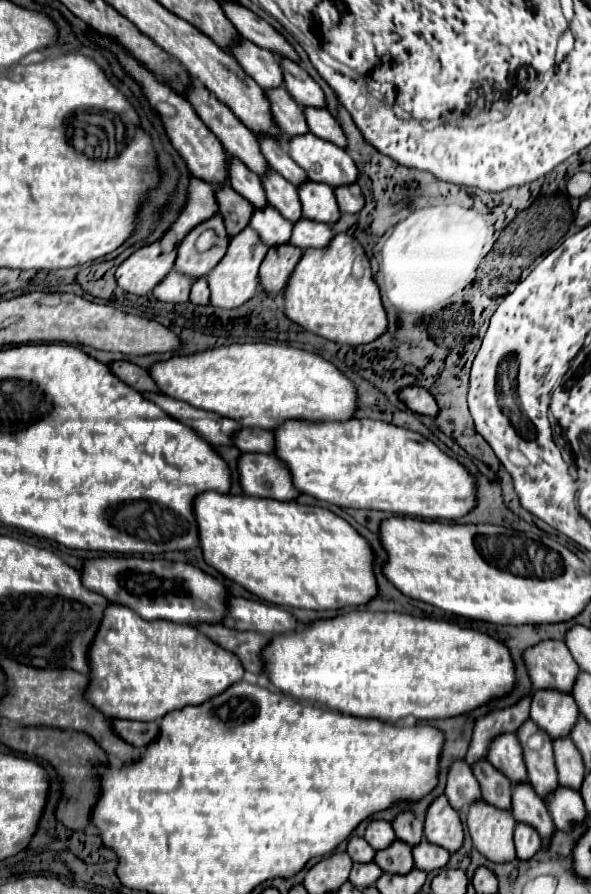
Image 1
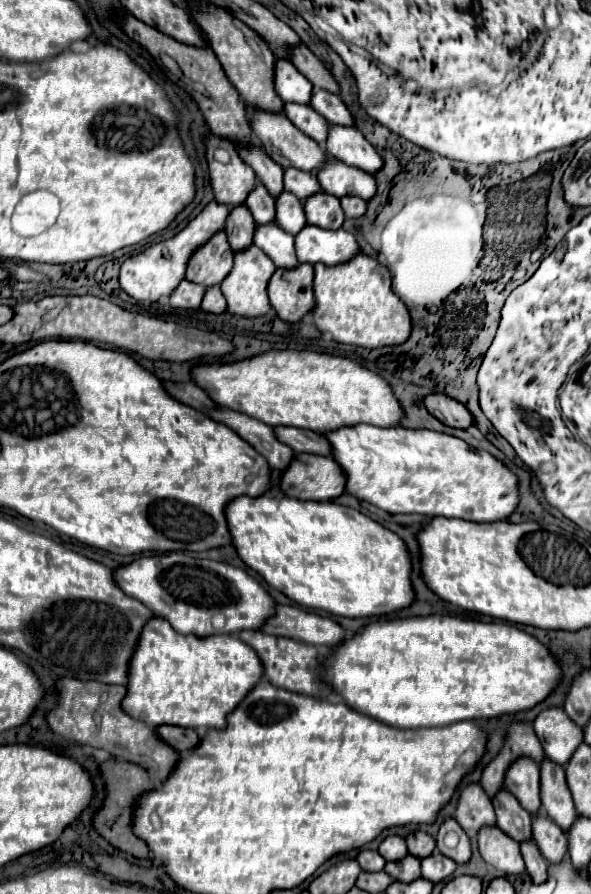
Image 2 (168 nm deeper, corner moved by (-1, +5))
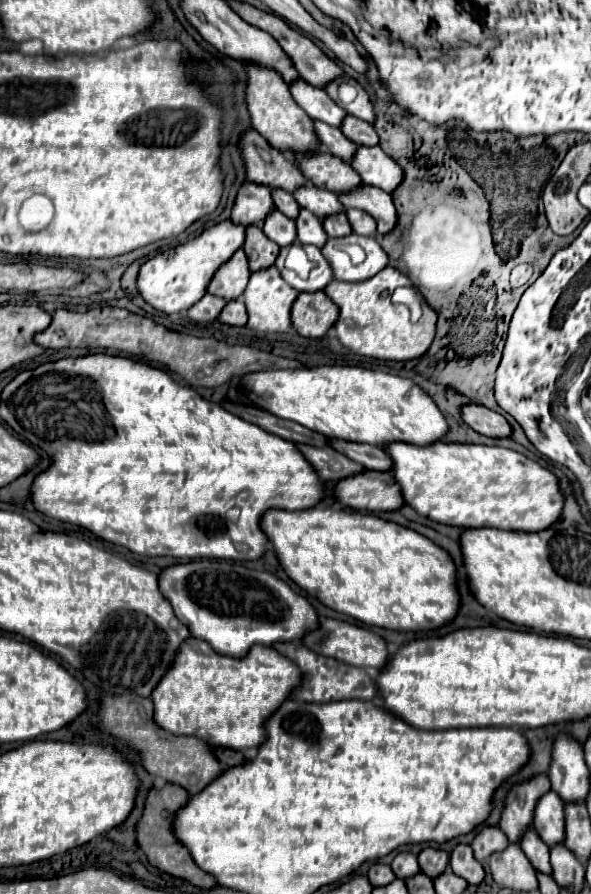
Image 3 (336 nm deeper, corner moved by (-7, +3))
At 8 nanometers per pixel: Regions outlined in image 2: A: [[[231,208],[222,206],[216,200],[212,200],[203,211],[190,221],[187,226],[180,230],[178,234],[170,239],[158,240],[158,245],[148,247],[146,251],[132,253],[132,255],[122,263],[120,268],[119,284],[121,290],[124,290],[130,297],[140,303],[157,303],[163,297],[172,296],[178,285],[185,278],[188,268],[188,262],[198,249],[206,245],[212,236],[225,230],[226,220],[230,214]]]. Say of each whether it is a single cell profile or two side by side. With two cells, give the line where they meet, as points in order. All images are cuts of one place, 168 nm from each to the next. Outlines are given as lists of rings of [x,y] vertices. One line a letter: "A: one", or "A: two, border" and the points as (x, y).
A: one

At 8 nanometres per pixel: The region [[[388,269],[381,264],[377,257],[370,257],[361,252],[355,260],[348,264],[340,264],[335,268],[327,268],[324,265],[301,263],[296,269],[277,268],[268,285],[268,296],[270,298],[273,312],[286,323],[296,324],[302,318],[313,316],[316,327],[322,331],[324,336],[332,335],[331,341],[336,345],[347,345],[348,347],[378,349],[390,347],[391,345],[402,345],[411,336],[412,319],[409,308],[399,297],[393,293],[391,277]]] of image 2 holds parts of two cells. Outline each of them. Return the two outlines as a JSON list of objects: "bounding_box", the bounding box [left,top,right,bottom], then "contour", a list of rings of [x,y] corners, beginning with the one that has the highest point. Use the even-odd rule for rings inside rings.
[{"bounding_box":[311,252,412,349],"contour":[[[361,252],[348,264],[335,268],[324,265],[314,266],[314,293],[316,305],[311,316],[316,327],[324,336],[332,335],[336,345],[348,347],[378,349],[391,345],[402,345],[411,336],[412,319],[409,308],[393,293],[388,269],[377,257]]]},{"bounding_box":[268,263,316,324],"contour":[[[301,263],[296,269],[277,268],[268,285],[273,312],[290,324],[312,314],[316,305],[313,282],[313,265]]]}]

